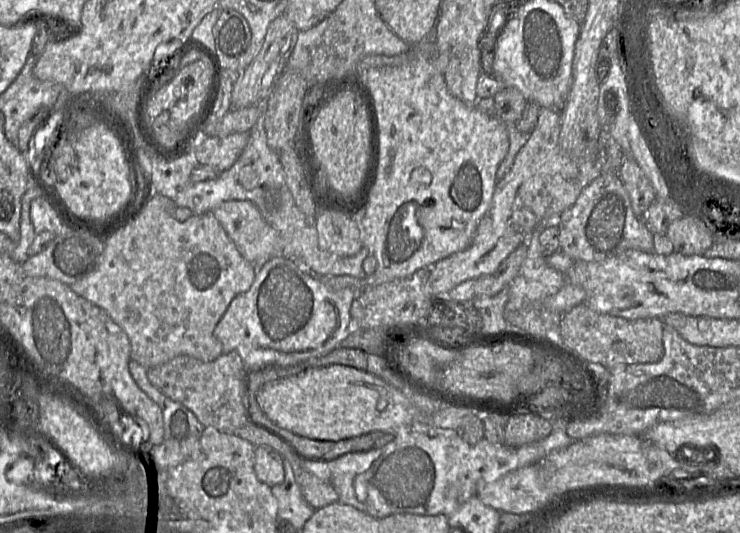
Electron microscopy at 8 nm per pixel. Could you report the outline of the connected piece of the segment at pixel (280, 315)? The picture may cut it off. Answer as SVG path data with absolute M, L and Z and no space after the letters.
M273 257L255 266L255 279L250 289L234 297L225 314L215 327L214 336L221 343L223 353L236 352L247 371L256 371L267 366L287 367L307 361L311 358L325 356L334 349L341 347L342 341L352 331L352 318L350 314L351 304L358 294L357 291L351 289L331 289L316 275L300 269L292 260L284 257Z

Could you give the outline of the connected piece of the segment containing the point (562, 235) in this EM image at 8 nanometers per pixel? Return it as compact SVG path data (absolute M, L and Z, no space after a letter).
M601 173L581 191L576 202L557 218L560 249L574 261L602 262L626 250L655 253L653 234L635 214L618 173Z

